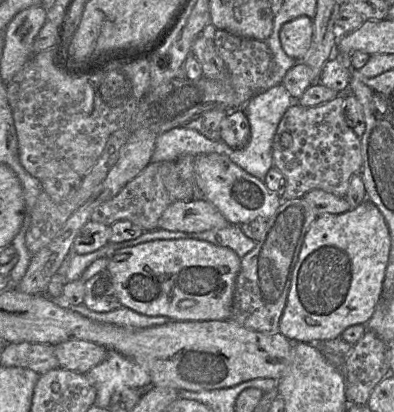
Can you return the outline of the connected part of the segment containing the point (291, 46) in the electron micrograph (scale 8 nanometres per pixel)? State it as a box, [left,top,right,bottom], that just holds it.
[279,16,313,62]

